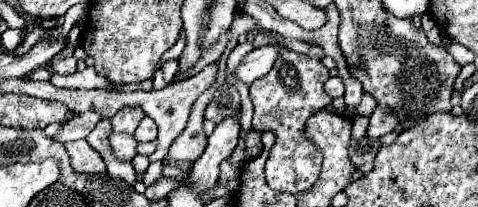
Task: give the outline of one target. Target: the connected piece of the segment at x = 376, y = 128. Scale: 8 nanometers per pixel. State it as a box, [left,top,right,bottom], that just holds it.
[367,105,397,139]

